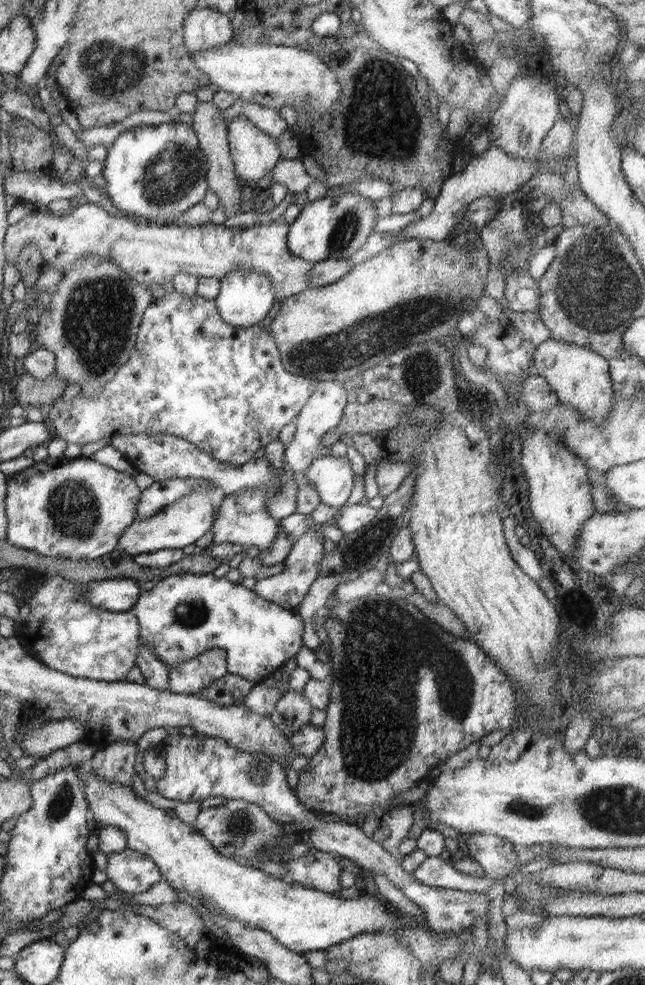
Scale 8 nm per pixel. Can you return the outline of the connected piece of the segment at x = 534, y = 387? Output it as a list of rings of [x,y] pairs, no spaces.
[[[534,373],[522,382],[520,398],[530,413],[548,410],[559,401],[550,383],[543,376]]]

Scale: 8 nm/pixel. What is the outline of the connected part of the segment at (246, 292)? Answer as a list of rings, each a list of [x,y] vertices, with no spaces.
[[[234,269],[221,278],[221,285],[215,304],[222,320],[237,327],[261,326],[261,322],[272,309],[275,290],[270,277],[264,273]]]

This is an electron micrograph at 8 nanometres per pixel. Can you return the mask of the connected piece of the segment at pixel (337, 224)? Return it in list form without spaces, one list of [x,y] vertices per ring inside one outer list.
[[[341,188],[342,194],[338,198],[330,195],[320,198],[314,202],[308,202],[292,224],[289,225],[288,232],[288,251],[296,258],[301,258],[306,262],[317,263],[323,260],[340,260],[352,256],[358,251],[374,233],[374,224],[378,222],[376,215],[376,205],[374,201],[368,200],[364,196],[360,196],[358,192],[349,193],[348,188]]]

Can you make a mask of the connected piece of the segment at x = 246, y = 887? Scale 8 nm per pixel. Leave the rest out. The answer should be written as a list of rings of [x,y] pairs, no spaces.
[[[88,761],[72,767],[80,776],[87,806],[92,810],[94,820],[102,826],[112,825],[123,830],[127,834],[127,846],[149,856],[159,866],[163,880],[172,888],[184,890],[190,896],[201,898],[201,904],[213,906],[217,912],[240,921],[244,927],[260,928],[268,932],[282,946],[294,952],[305,954],[309,950],[324,951],[354,935],[384,930],[387,922],[392,920],[391,908],[388,904],[380,903],[378,897],[361,893],[354,899],[340,899],[326,891],[269,875],[256,864],[242,865],[234,858],[226,858],[214,850],[213,844],[210,844],[197,828],[184,824],[177,816],[168,816],[167,811],[156,804],[138,798],[131,787],[124,787],[120,783],[106,783],[100,777],[96,777]]]

